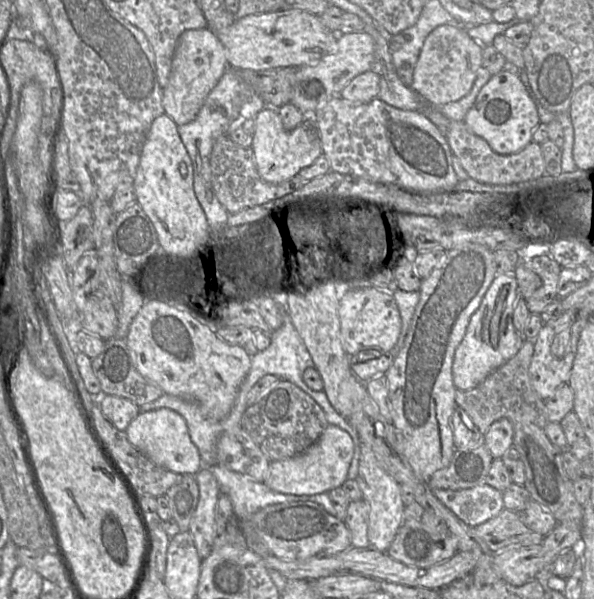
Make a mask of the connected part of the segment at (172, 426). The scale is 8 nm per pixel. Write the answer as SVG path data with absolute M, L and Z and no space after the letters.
M161 408L139 413L125 430L130 444L154 464L181 475L195 475L202 468L196 446L192 443L184 418L177 412Z

